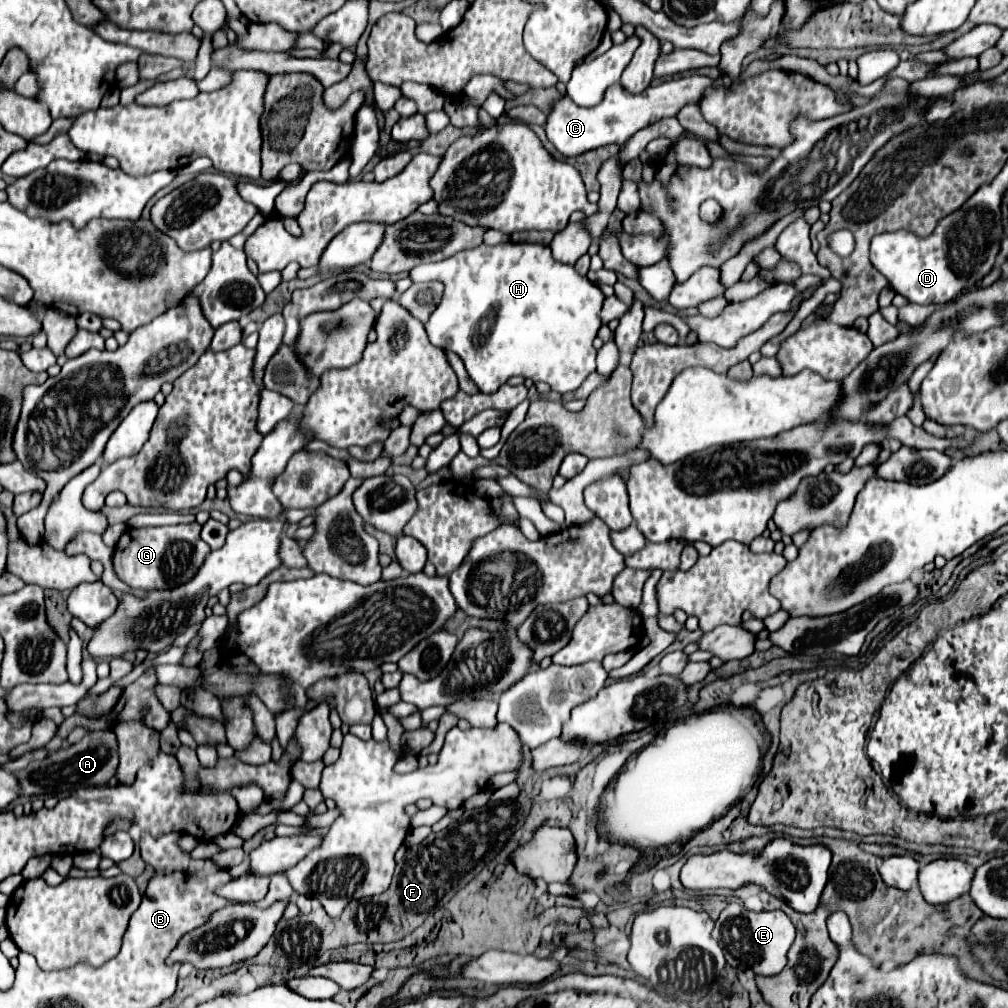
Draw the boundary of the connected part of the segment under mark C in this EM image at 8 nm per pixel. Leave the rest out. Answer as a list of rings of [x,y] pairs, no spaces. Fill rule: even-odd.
[[[685,76],[679,80],[667,80],[659,86],[649,86],[641,94],[629,94],[621,90],[621,84],[613,84],[605,90],[603,100],[597,106],[583,108],[577,106],[567,94],[557,98],[547,114],[545,132],[547,138],[555,144],[555,148],[563,156],[579,156],[581,152],[605,146],[605,144],[625,144],[629,136],[633,136],[637,130],[669,116],[677,116],[677,112],[685,104],[699,104],[705,96],[705,90],[713,84],[707,76]]]

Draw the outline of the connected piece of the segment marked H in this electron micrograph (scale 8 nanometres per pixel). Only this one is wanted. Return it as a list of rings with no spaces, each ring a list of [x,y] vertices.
[[[503,242],[503,244],[497,244],[497,246],[485,246],[485,244],[481,244],[481,246],[477,246],[477,248],[473,248],[473,250],[465,250],[465,252],[459,252],[459,254],[455,254],[455,256],[451,256],[451,258],[447,258],[447,260],[441,260],[441,262],[429,262],[429,264],[421,264],[421,266],[417,266],[417,268],[411,268],[409,270],[409,276],[413,283],[422,283],[424,281],[439,281],[445,284],[445,294],[443,294],[443,300],[441,300],[441,304],[437,306],[437,310],[431,314],[431,318],[429,318],[429,322],[425,324],[425,330],[427,330],[427,336],[429,336],[429,342],[431,344],[435,344],[435,346],[439,346],[439,348],[443,348],[443,350],[451,350],[451,352],[455,352],[461,360],[463,360],[463,364],[465,364],[465,368],[467,368],[467,372],[469,372],[469,376],[471,376],[471,380],[479,386],[479,390],[481,392],[495,392],[501,384],[505,384],[507,382],[507,378],[511,378],[511,376],[523,376],[523,378],[531,378],[533,382],[547,382],[553,390],[557,390],[557,392],[561,392],[561,394],[565,394],[565,392],[569,392],[569,390],[575,390],[577,386],[581,386],[581,382],[595,370],[595,356],[597,356],[597,350],[593,348],[593,338],[597,336],[597,330],[601,328],[601,320],[599,320],[599,310],[601,310],[601,304],[603,304],[603,294],[601,294],[601,290],[593,284],[593,282],[589,282],[585,276],[581,276],[579,272],[575,272],[575,268],[573,266],[569,266],[569,264],[561,264],[561,262],[557,262],[557,260],[553,260],[553,256],[551,256],[551,252],[549,252],[549,246],[545,246],[545,244],[531,244],[531,242]]]

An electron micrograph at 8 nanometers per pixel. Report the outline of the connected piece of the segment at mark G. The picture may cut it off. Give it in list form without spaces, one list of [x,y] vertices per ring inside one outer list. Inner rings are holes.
[[[177,524],[159,528],[127,528],[113,554],[113,570],[129,588],[175,588],[191,580],[211,548],[201,540],[201,524]]]

